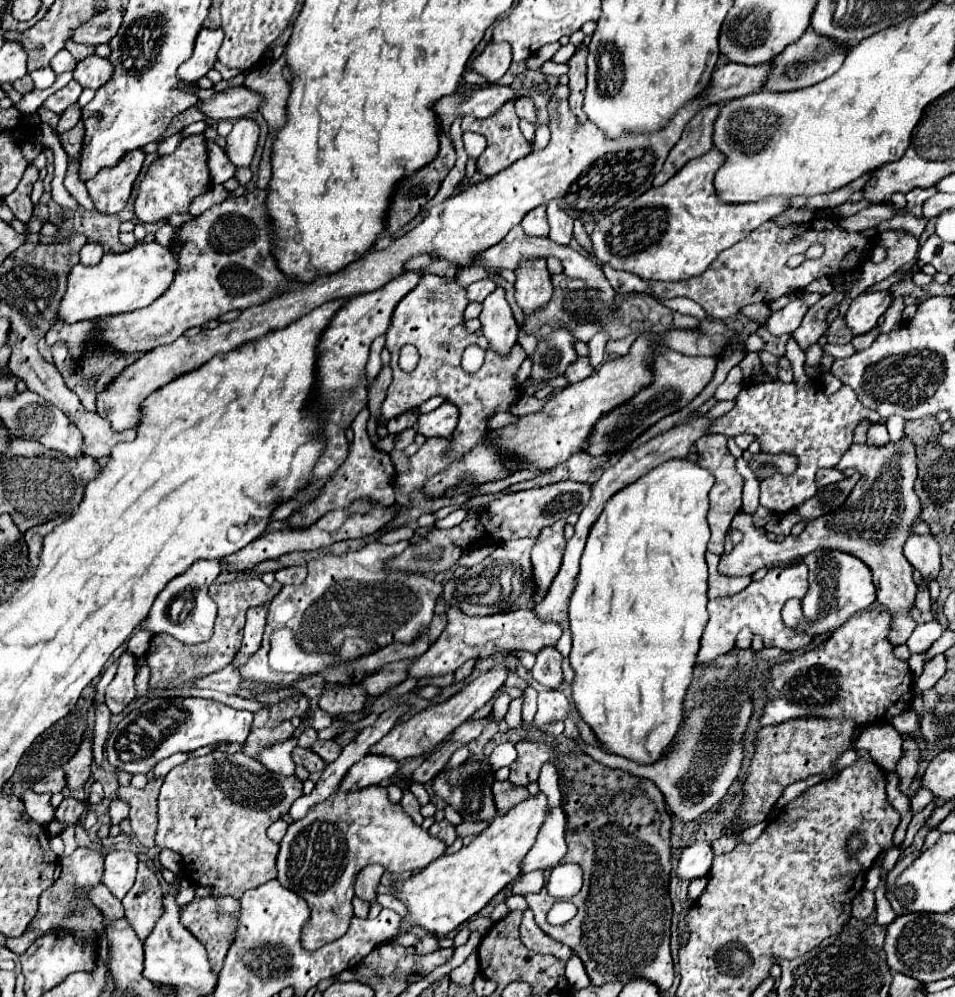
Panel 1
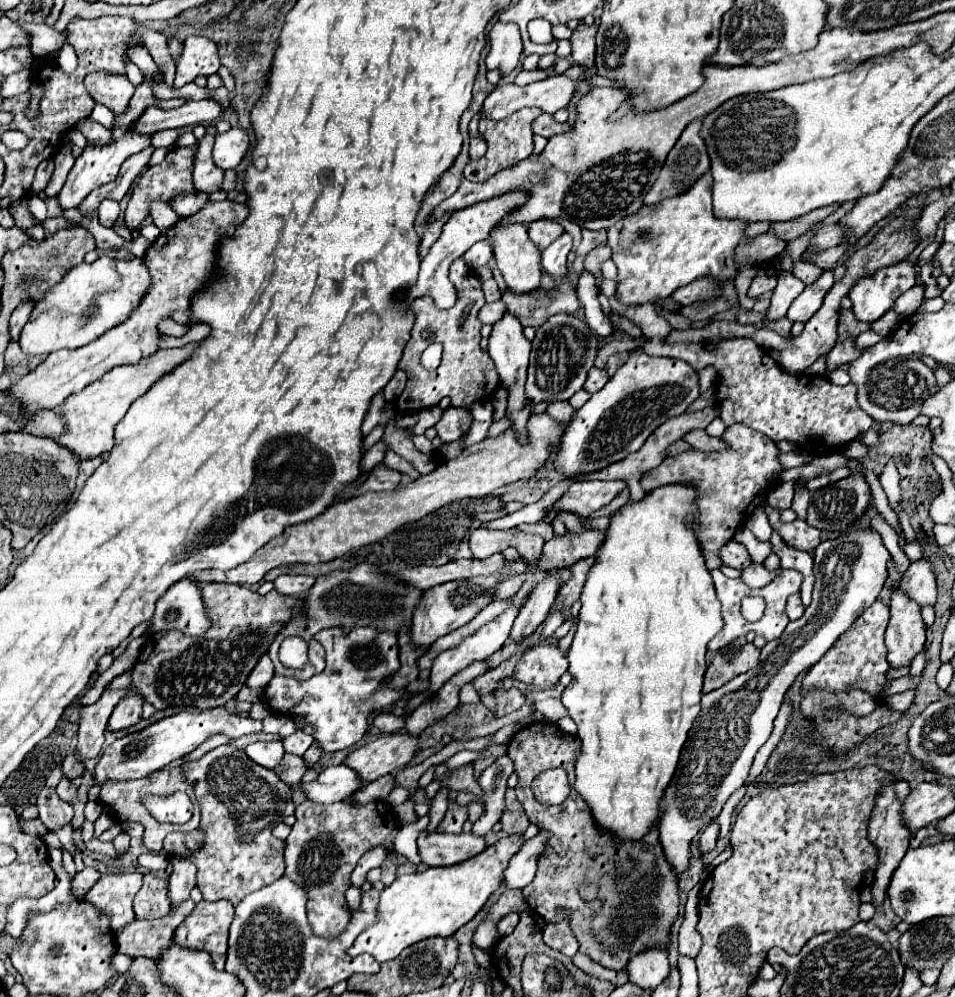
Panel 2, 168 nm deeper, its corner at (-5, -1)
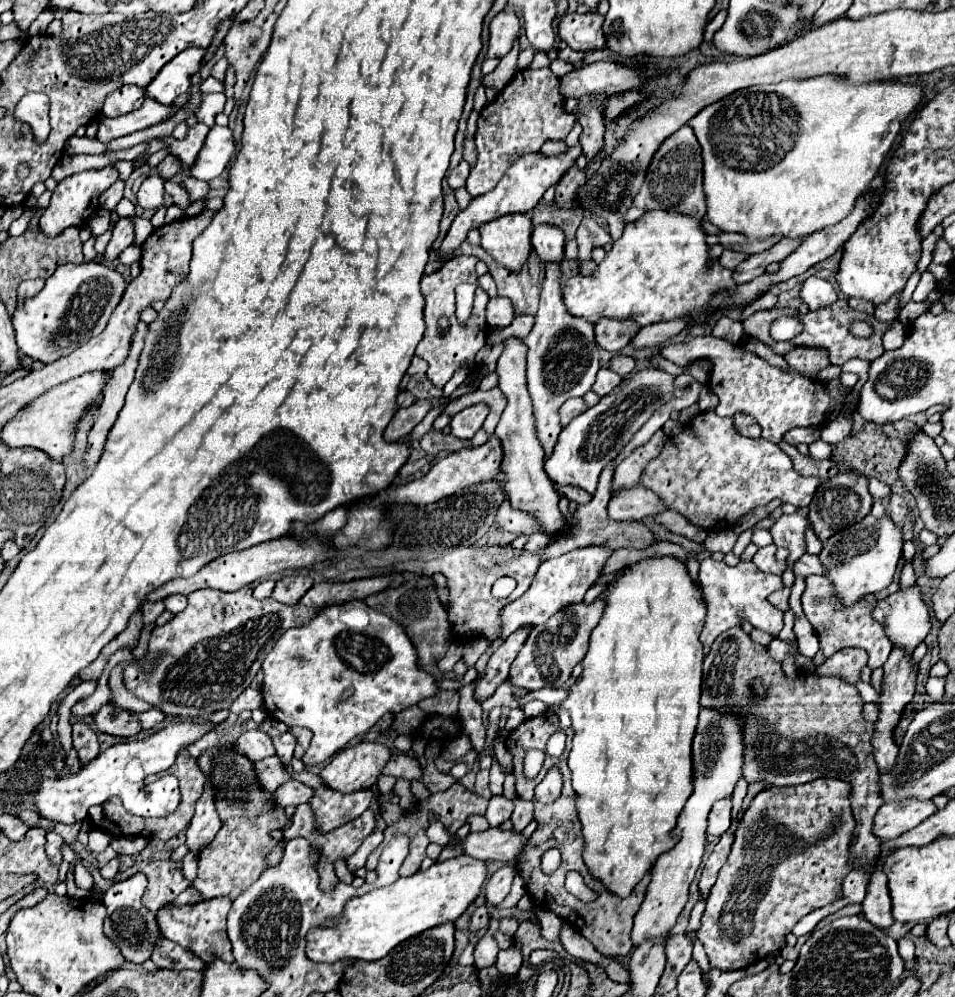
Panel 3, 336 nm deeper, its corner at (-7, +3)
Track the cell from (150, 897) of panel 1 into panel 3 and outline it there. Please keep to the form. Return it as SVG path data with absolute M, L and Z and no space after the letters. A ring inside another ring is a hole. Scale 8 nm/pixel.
M170 859L148 863L142 871L148 877L148 887L142 895L142 903L152 913L158 913L162 907L172 903L174 897L178 897L178 893L190 885L182 875L182 863L172 863Z

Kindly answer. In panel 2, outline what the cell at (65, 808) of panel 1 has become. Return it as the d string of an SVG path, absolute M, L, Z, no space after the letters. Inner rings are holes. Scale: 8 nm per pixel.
M62 777L62 781L60 781L58 787L56 787L56 793L58 793L60 799L72 801L72 799L76 797L76 785L74 785L68 777Z

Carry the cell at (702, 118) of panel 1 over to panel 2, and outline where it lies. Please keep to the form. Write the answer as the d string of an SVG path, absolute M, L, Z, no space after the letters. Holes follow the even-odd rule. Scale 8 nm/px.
M692 121L680 135L680 139L676 141L676 145L672 147L672 151L668 153L666 157L666 165L662 167L656 183L652 185L652 189L646 193L644 197L644 205L656 205L668 197L676 197L676 195L682 195L686 193L704 173L710 171L710 161L708 161L708 155L706 155L706 147L704 147L704 141L700 137L700 123L702 121Z

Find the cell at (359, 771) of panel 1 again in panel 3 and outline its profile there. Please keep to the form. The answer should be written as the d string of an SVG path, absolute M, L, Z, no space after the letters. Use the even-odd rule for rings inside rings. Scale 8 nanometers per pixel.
M288 781L276 789L274 805L276 807L288 807L288 805L296 807L296 805L308 803L312 795L314 795L314 789L308 789L308 785L300 781Z

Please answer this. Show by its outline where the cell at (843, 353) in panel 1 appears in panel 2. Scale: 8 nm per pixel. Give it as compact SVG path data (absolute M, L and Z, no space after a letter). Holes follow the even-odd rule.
M870 329L870 331L862 333L862 335L858 335L858 339L856 339L856 345L858 345L860 349L866 349L866 347L872 347L872 345L876 345L878 341L882 341L882 335L878 335L878 333L874 333L874 331Z

